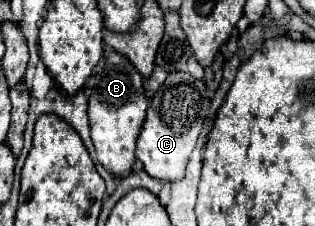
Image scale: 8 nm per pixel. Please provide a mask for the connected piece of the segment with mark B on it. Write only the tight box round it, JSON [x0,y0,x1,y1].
[88,52,148,176]

